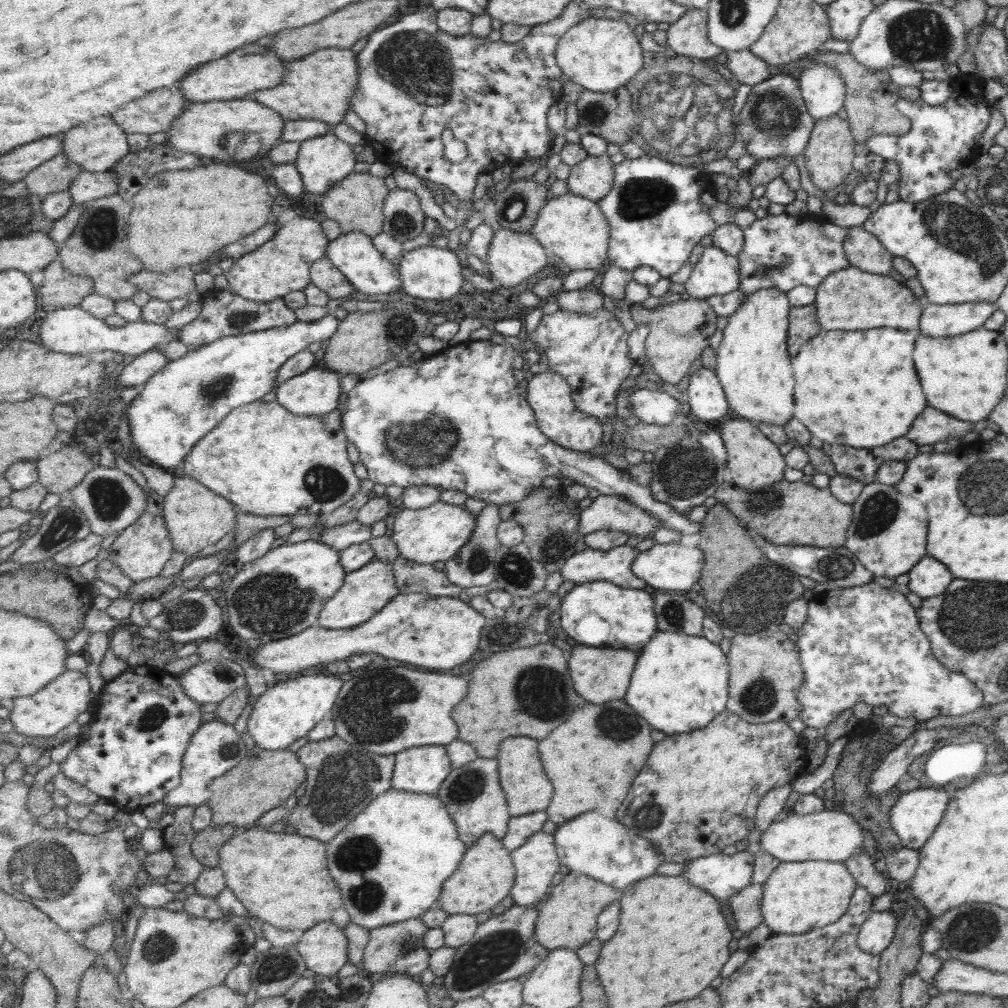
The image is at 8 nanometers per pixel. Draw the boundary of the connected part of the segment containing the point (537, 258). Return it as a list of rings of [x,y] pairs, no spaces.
[[[502,228],[495,234],[490,254],[488,254],[488,264],[488,272],[491,276],[496,277],[504,287],[514,288],[514,286],[524,284],[530,278],[535,279],[548,267],[550,258],[548,258],[546,247],[539,242],[538,238],[534,238],[532,233],[527,234]]]

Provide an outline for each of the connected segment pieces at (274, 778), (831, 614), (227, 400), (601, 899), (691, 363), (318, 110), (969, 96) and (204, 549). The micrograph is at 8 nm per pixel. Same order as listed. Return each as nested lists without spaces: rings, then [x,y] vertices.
[[[256,745],[251,754],[236,768],[214,781],[215,795],[208,803],[214,809],[214,826],[234,824],[240,828],[258,826],[266,812],[286,806],[296,788],[308,780],[307,766],[298,753],[285,750],[268,750]]]
[[[870,582],[862,586],[852,586],[848,588],[828,588],[826,591],[815,593],[808,603],[808,612],[806,622],[794,632],[798,636],[795,645],[799,654],[800,664],[804,672],[804,684],[796,694],[796,701],[800,703],[802,712],[800,712],[800,720],[810,726],[810,728],[825,728],[825,726],[838,718],[839,714],[846,710],[854,710],[858,703],[866,703],[872,707],[885,706],[888,713],[900,718],[916,718],[918,721],[927,721],[936,716],[962,716],[976,709],[985,707],[984,696],[982,692],[974,685],[971,680],[965,678],[962,674],[958,674],[936,660],[932,654],[931,644],[927,635],[920,628],[919,620],[915,608],[910,605],[906,595],[895,591],[893,588],[880,587],[878,583]]]
[[[332,312],[320,320],[281,326],[271,330],[230,336],[200,348],[190,351],[185,358],[170,361],[166,368],[155,374],[140,389],[138,396],[132,401],[126,415],[131,425],[133,446],[140,452],[143,461],[164,470],[179,472],[187,456],[196,445],[207,437],[234,409],[251,403],[262,401],[270,392],[277,390],[279,370],[295,357],[296,354],[309,350],[310,344],[331,341],[339,333],[341,320]]]
[[[571,872],[556,885],[541,908],[538,922],[538,939],[550,950],[568,948],[578,950],[587,942],[598,938],[599,918],[613,902],[621,901],[626,891],[594,878],[592,875]]]
[[[675,298],[655,311],[651,311],[651,304],[645,307],[649,309],[649,313],[636,322],[645,323],[651,329],[647,338],[646,354],[653,363],[652,369],[665,382],[680,384],[697,368],[700,354],[708,346],[708,338],[716,332],[716,314],[706,300],[694,298]]]
[[[322,49],[303,59],[288,61],[285,81],[276,88],[259,90],[258,102],[283,114],[284,118],[318,119],[333,127],[345,122],[348,110],[353,109],[352,99],[360,88],[359,53],[354,49]]]
[[[960,75],[956,91],[941,105],[928,105],[918,100],[899,98],[896,108],[911,120],[911,129],[905,135],[873,134],[866,142],[869,152],[896,162],[900,168],[900,201],[920,203],[954,187],[949,172],[960,164],[975,162],[982,152],[976,136],[984,132],[990,122],[990,106],[983,95],[987,80],[978,75]]]
[[[177,473],[175,485],[167,494],[165,504],[167,526],[175,541],[175,550],[185,552],[189,557],[197,557],[209,552],[226,534],[238,526],[238,512],[241,510],[230,498],[191,477]]]

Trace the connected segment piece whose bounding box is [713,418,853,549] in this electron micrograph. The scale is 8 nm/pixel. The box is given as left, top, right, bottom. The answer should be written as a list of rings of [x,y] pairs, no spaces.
[[[732,419],[717,425],[727,450],[727,467],[731,479],[724,482],[713,496],[717,502],[727,506],[727,510],[739,518],[741,524],[755,536],[763,536],[774,544],[815,546],[835,549],[844,546],[846,531],[852,522],[852,505],[840,502],[828,489],[816,488],[812,483],[788,482],[784,479],[786,463],[778,450],[778,445],[764,436],[758,424],[746,419]]]

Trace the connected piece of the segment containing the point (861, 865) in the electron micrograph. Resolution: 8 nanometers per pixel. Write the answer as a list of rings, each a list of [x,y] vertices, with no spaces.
[[[868,851],[855,854],[843,863],[858,885],[863,886],[873,897],[879,897],[888,890],[887,880],[874,867],[873,854]]]

